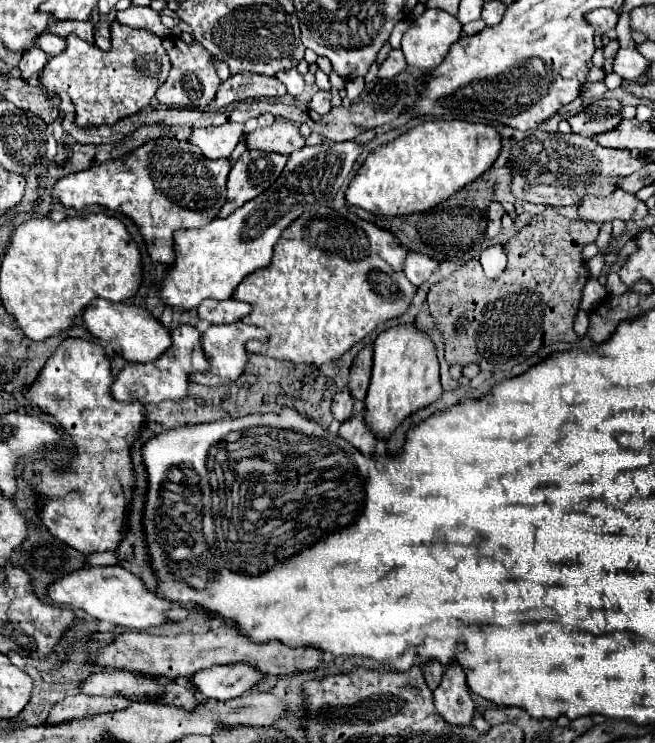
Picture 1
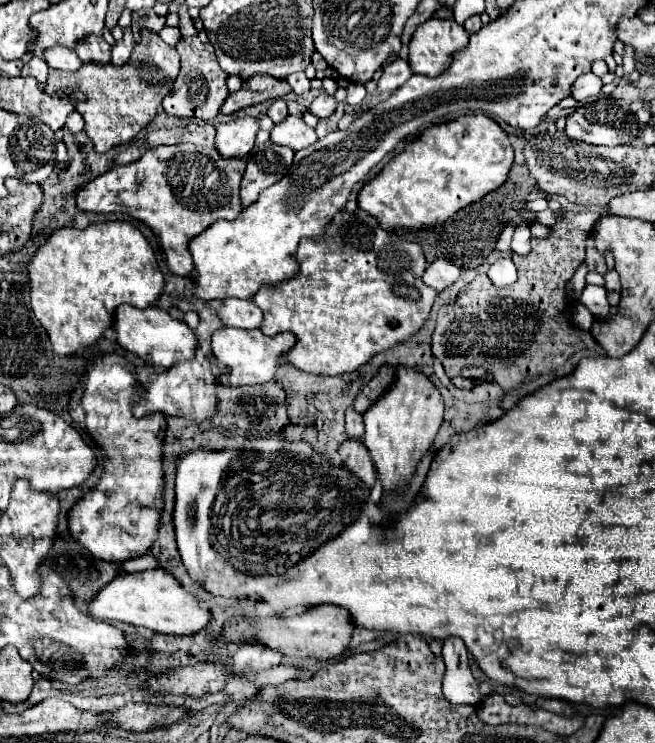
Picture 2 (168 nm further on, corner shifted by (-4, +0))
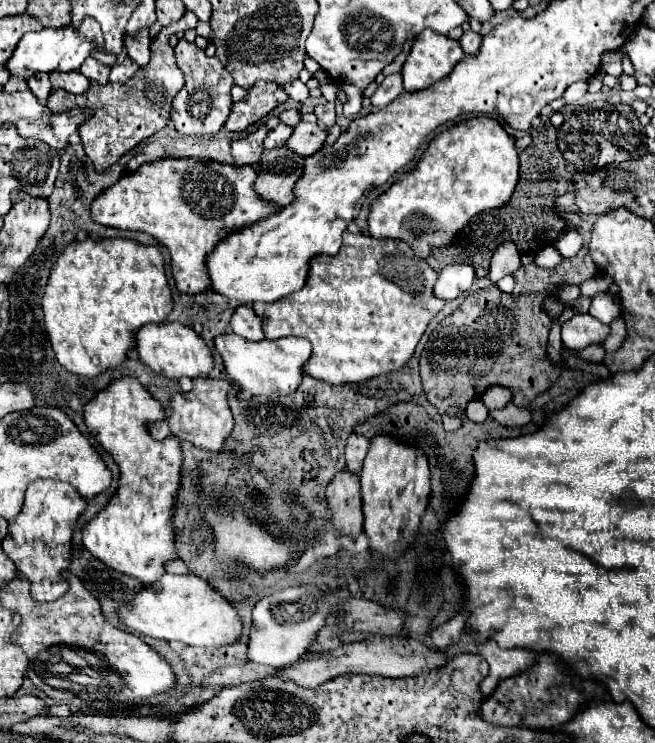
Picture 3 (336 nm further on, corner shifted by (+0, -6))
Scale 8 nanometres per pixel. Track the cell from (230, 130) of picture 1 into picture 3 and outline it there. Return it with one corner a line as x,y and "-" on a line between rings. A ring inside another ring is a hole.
259,126
257,132
249,134
247,138
241,138
241,140
235,140
231,144
231,150
233,150
233,158
239,166
257,166
259,160
261,160
261,154
263,154
263,140
267,138
267,134
271,132
271,128
267,126

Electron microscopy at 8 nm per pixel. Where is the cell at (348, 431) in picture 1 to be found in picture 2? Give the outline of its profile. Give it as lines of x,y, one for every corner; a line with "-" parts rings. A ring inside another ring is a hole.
347,438
341,446
339,446
339,456
341,462
347,466
347,470
351,474
357,474
365,484
373,486
375,484
375,476
377,470
373,466
373,460
369,456
367,446
361,440
351,440

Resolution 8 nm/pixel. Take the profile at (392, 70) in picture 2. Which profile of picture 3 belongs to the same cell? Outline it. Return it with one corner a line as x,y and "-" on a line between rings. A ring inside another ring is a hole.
393,74
393,76
387,76
383,80
383,84
379,84
377,92
371,96
371,104
375,108
385,108
391,100
395,100
399,94
403,92
403,78
401,74

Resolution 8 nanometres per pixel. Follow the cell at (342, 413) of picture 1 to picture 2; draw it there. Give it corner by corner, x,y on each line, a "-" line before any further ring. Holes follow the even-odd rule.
347,408
345,412
345,422
347,422
347,436
349,438
361,438
363,436
363,416
355,412
355,408

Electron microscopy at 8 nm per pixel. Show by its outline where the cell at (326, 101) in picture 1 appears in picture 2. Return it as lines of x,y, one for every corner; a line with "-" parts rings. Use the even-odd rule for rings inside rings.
319,94
313,102
311,102
311,106
309,106
309,110
317,116
317,118
329,118
333,112
335,112
335,108
337,108
337,100
333,98
333,96
329,96
329,94

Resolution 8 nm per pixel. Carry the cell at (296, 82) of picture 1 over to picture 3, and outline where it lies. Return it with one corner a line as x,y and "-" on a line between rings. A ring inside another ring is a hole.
293,80
291,84
285,84
283,88
289,94
289,98
293,98
295,102
301,102
303,104
309,98
309,88
301,80

